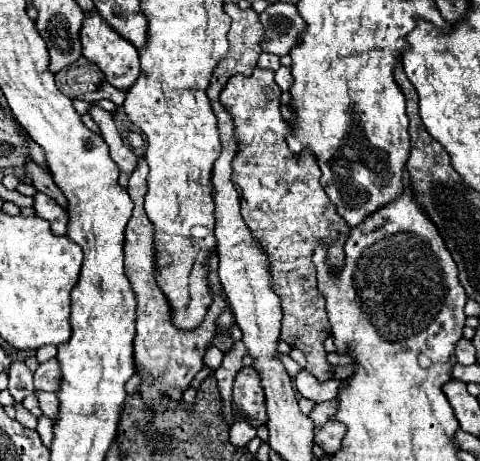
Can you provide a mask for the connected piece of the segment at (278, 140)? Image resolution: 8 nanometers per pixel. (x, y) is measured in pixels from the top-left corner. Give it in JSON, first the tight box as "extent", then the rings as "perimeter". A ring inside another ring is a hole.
{"extent":[220,69,350,381],"perimeter":[[[254,69],[250,77],[234,75],[228,79],[220,93],[222,105],[232,113],[238,137],[238,155],[234,159],[232,183],[240,191],[242,217],[250,225],[254,237],[258,237],[268,251],[272,265],[272,287],[282,299],[282,333],[280,337],[306,353],[306,371],[318,381],[330,379],[330,365],[326,361],[324,339],[330,335],[330,323],[326,317],[326,303],[316,287],[316,273],[312,263],[314,247],[324,243],[330,247],[328,265],[342,267],[342,245],[350,227],[320,185],[318,161],[310,151],[294,157],[286,145],[286,137],[292,133],[292,125],[280,115],[280,89],[274,81],[274,71]]]}

